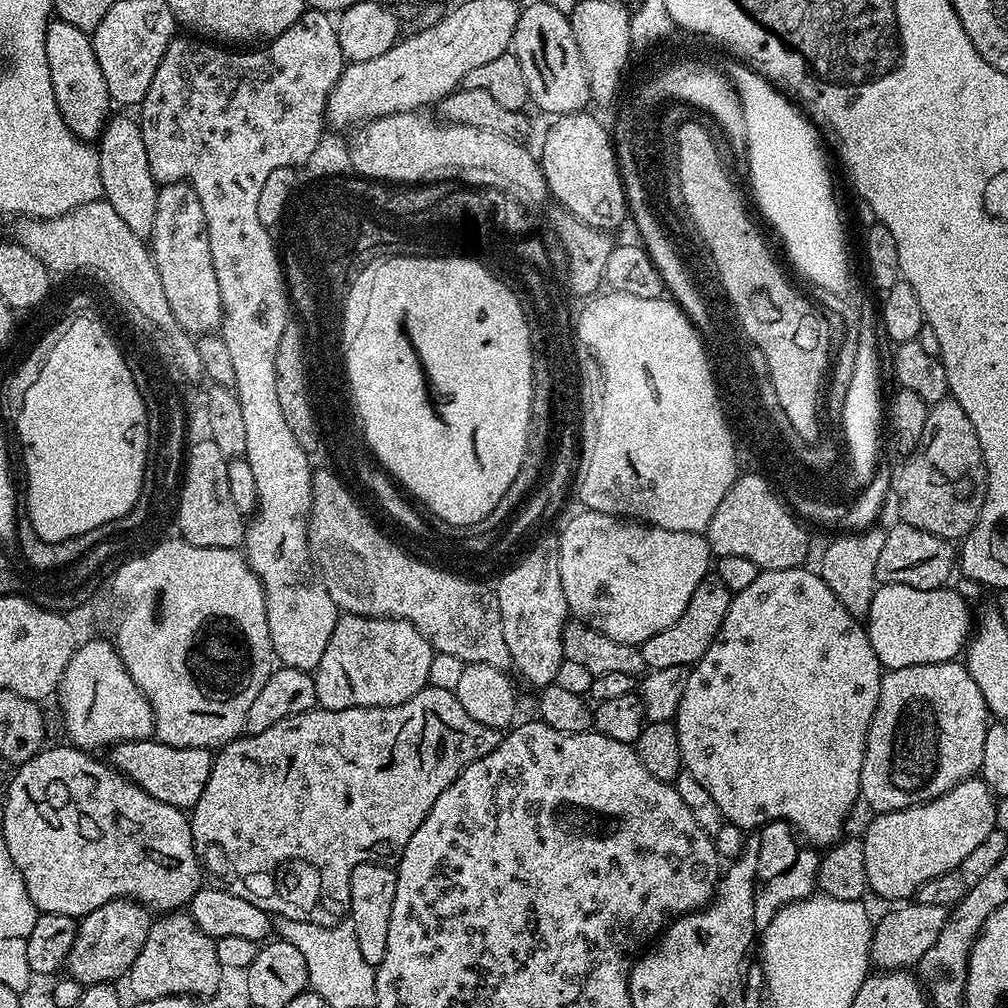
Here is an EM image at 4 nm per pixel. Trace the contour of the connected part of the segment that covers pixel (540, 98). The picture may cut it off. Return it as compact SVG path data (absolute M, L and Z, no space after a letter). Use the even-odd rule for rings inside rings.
M547 2L540 4L524 4L520 9L518 26L512 35L511 51L518 58L522 66L522 74L526 77L526 90L529 101L537 104L544 112L549 112L549 117L565 116L571 112L582 112L589 107L592 100L590 78L586 66L582 62L582 54L578 42L574 38L572 21L562 10L554 10Z

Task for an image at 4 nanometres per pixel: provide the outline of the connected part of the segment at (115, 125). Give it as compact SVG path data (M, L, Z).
M113 115L100 135L96 157L102 178L103 199L114 206L118 218L141 238L151 237L154 230L154 214L158 210L160 188L154 174L150 174L150 158L146 158L146 142L142 142L142 130L135 119Z

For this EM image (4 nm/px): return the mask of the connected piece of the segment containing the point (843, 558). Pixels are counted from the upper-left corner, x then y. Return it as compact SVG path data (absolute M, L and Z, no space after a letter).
M871 526L863 531L851 534L840 534L836 541L824 552L818 571L820 577L830 586L830 590L846 606L846 610L857 618L867 617L870 602L878 587L876 579L876 563L882 554L882 546L886 542L886 531L883 527Z

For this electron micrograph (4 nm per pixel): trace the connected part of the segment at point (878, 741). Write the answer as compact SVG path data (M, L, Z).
M963 663L919 664L885 671L880 677L878 706L872 715L864 747L860 775L863 803L868 803L876 814L897 812L913 808L915 804L927 804L964 780L973 779L980 771L982 746L986 742L989 723L986 702Z

